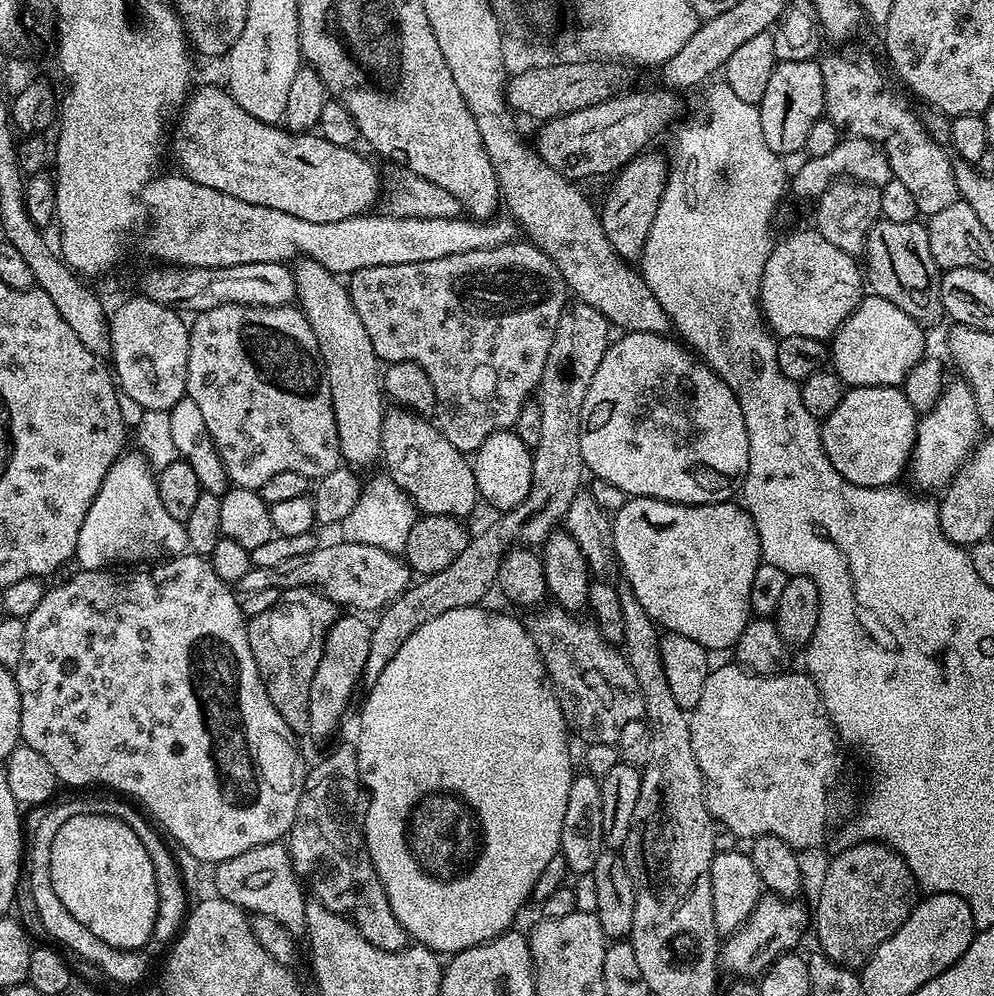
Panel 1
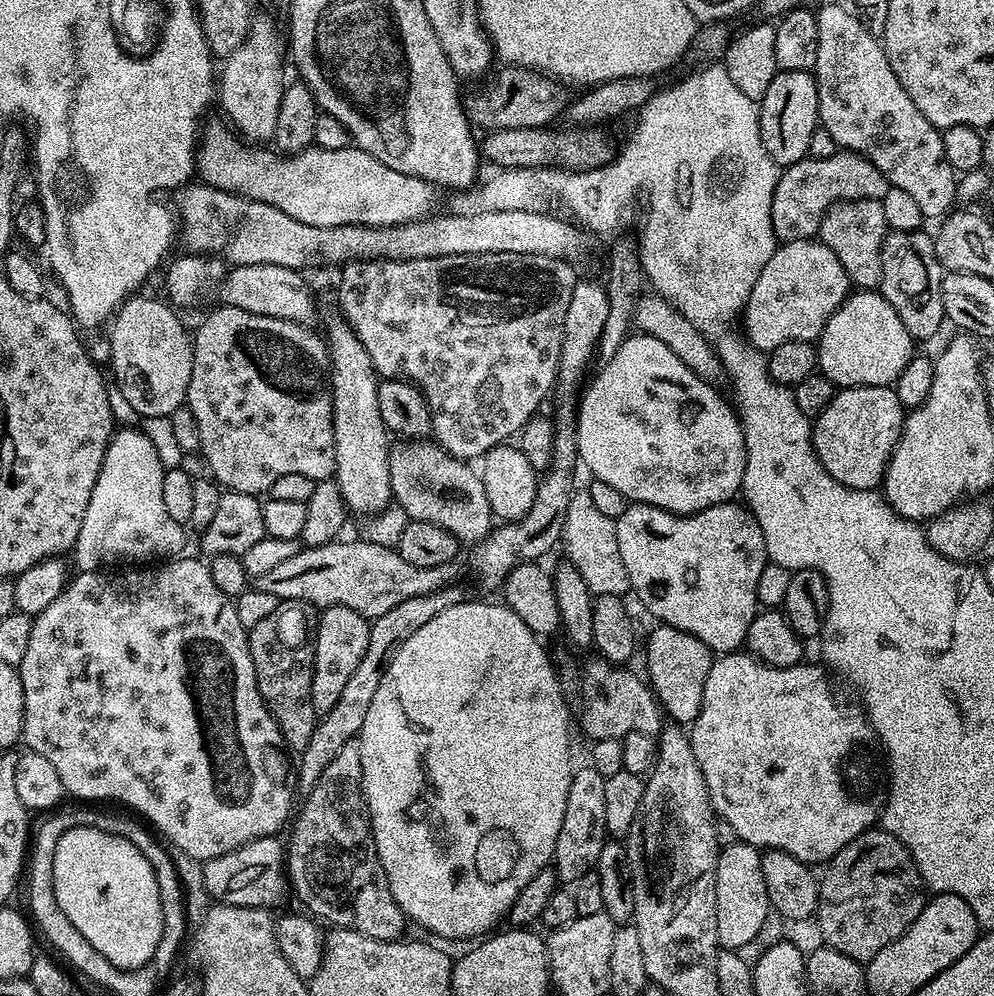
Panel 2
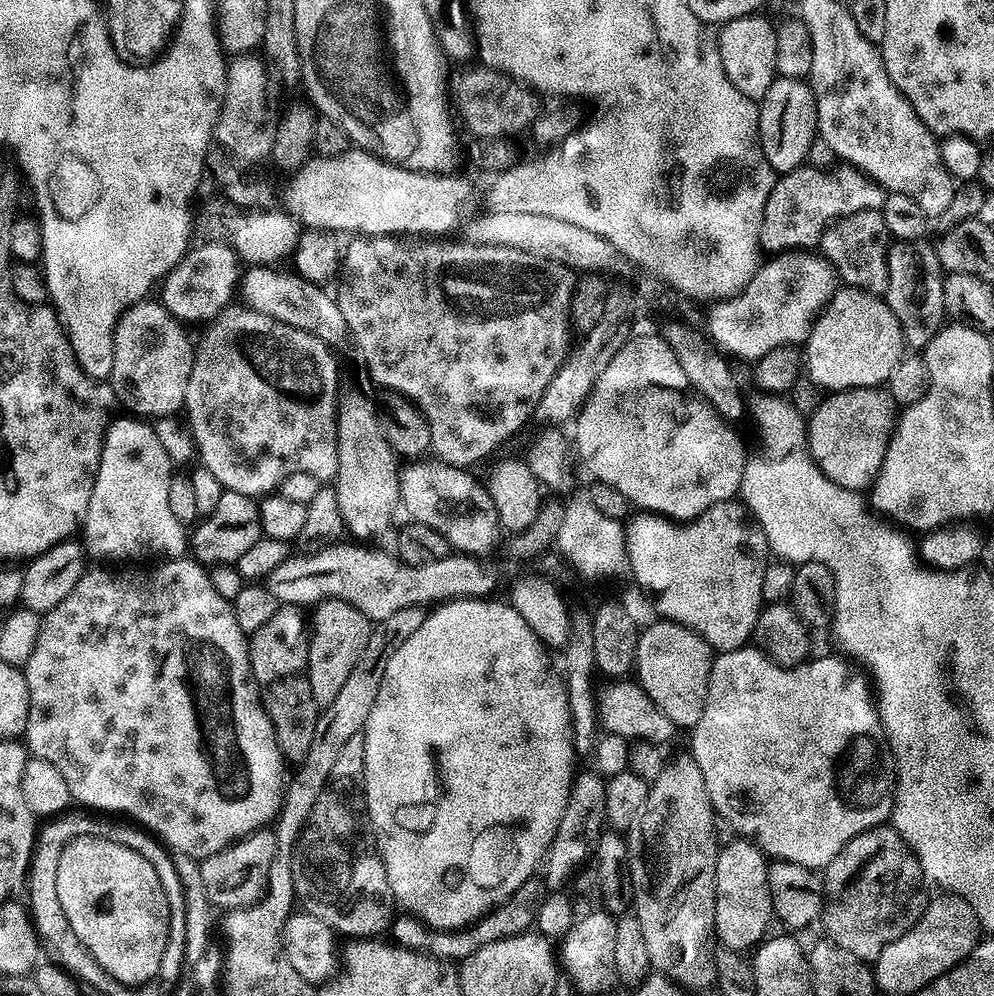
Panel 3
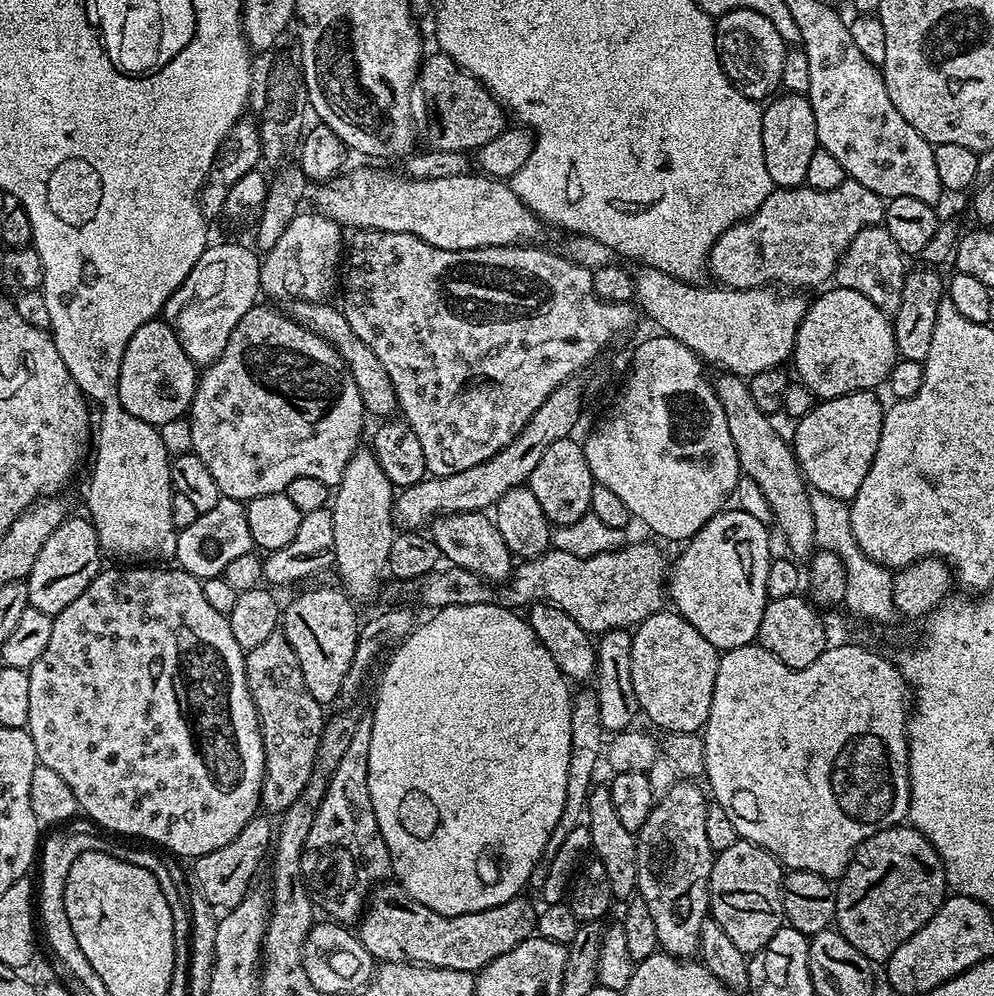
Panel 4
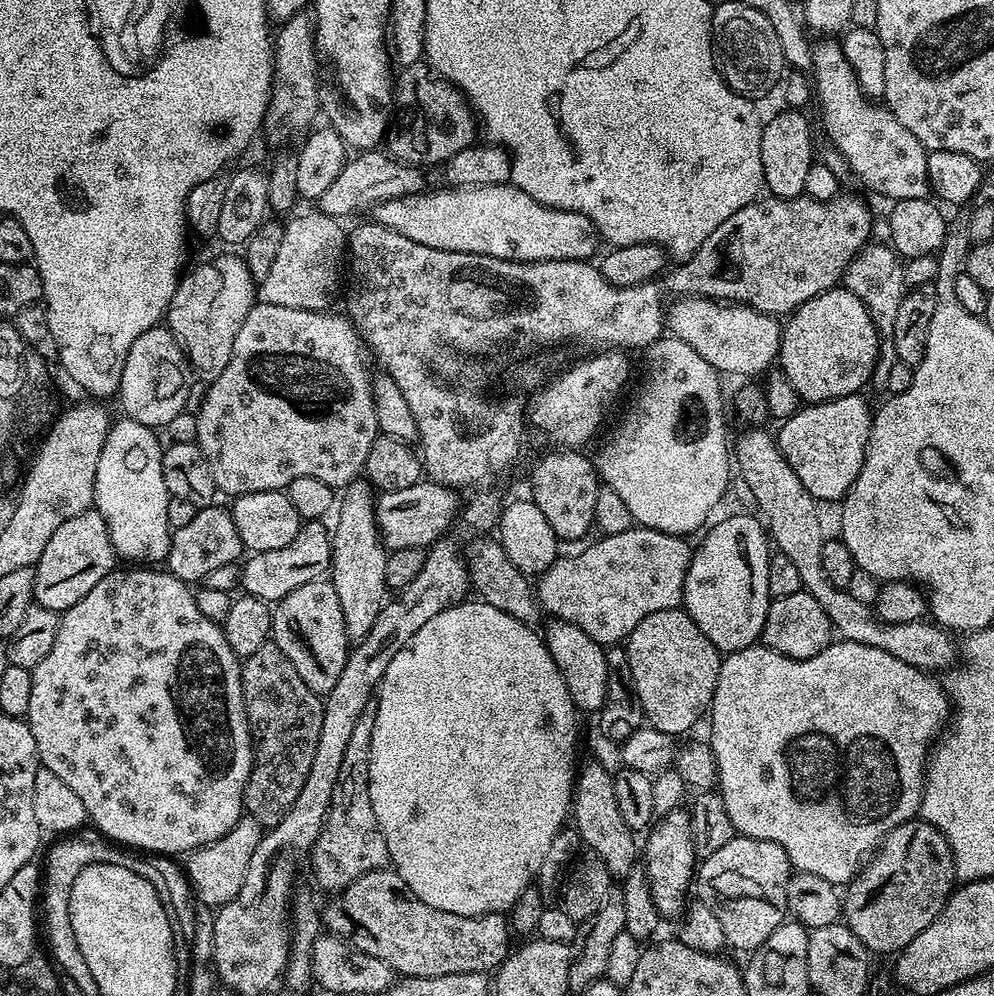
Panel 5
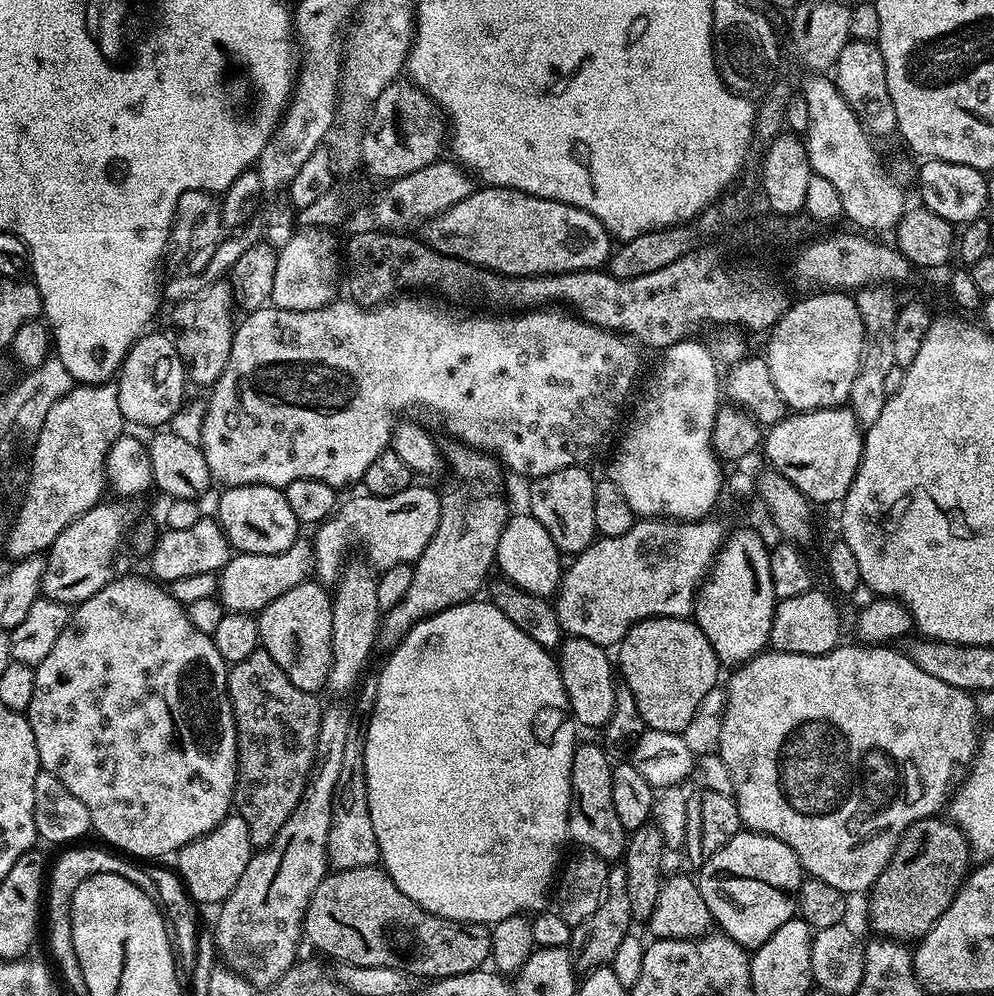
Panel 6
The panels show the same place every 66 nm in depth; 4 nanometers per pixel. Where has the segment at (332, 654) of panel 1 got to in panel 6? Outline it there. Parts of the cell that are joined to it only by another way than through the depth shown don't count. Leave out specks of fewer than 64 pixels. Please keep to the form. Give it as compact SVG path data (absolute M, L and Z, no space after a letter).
M305 582L294 586L294 590L286 590L286 594L282 594L282 598L274 598L274 602L270 602L270 606L266 606L258 614L258 623L260 626L260 648L270 654L270 658L274 658L274 662L278 662L278 666L282 666L282 670L286 674L286 678L290 678L290 682L294 682L294 686L298 686L298 690L303 692L319 693L319 688L322 689L328 683L328 675L330 674L330 666L332 665L332 596L330 595L323 583Z

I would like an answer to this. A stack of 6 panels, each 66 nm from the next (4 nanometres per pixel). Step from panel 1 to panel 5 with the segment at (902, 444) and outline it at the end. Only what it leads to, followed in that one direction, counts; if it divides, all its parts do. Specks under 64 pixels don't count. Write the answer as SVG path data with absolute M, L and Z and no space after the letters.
M853 394L809 403L779 425L778 445L781 454L817 502L843 501L862 470L874 415L873 409L868 409L862 397Z

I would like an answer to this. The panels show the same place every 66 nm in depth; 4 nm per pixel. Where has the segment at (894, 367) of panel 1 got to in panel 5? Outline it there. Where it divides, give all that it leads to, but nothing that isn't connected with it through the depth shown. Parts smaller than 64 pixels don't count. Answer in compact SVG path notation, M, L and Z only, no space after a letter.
M837 286L810 298L787 317L780 334L778 368L790 386L794 386L801 401L851 396L871 381L881 343L868 307L847 288Z

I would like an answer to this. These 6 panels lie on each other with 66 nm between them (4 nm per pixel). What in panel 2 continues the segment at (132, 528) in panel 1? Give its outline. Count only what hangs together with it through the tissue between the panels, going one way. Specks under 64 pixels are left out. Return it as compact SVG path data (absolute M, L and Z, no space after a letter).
M141 429L113 433L72 552L79 571L99 571L112 562L166 560L183 553L185 527L175 522L163 503L165 471L154 444Z

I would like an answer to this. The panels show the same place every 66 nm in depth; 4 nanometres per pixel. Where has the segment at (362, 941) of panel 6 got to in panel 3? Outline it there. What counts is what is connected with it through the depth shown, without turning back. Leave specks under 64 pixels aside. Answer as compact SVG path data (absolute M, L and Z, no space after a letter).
M533 878L522 882L510 898L506 898L500 904L497 904L492 911L480 917L479 920L460 928L432 928L423 920L412 914L400 914L400 916L391 921L390 933L391 939L399 947L410 948L414 952L423 952L429 956L435 956L437 960L447 960L449 962L463 962L472 956L479 948L487 944L498 942L511 936L521 936L529 931L535 925L538 918L538 910L542 906L544 899L548 897L549 889L545 881L540 878Z

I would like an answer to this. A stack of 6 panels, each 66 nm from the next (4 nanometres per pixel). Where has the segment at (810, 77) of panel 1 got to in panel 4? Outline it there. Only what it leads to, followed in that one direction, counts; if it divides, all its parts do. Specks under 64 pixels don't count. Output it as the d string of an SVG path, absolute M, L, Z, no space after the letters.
M780 95L767 105L769 108L763 109L762 150L766 158L766 171L776 188L799 188L806 178L810 154L814 154L814 150L818 147L814 110L807 95Z

